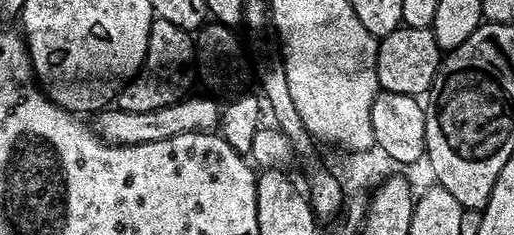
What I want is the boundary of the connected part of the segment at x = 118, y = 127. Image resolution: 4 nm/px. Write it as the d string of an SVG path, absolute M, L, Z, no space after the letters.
M185 98L171 102L163 108L155 108L151 112L127 112L116 108L105 108L96 115L95 129L105 142L111 146L130 146L131 144L151 144L159 140L171 140L171 136L179 136L187 132L213 132L218 129L222 107L213 98Z

